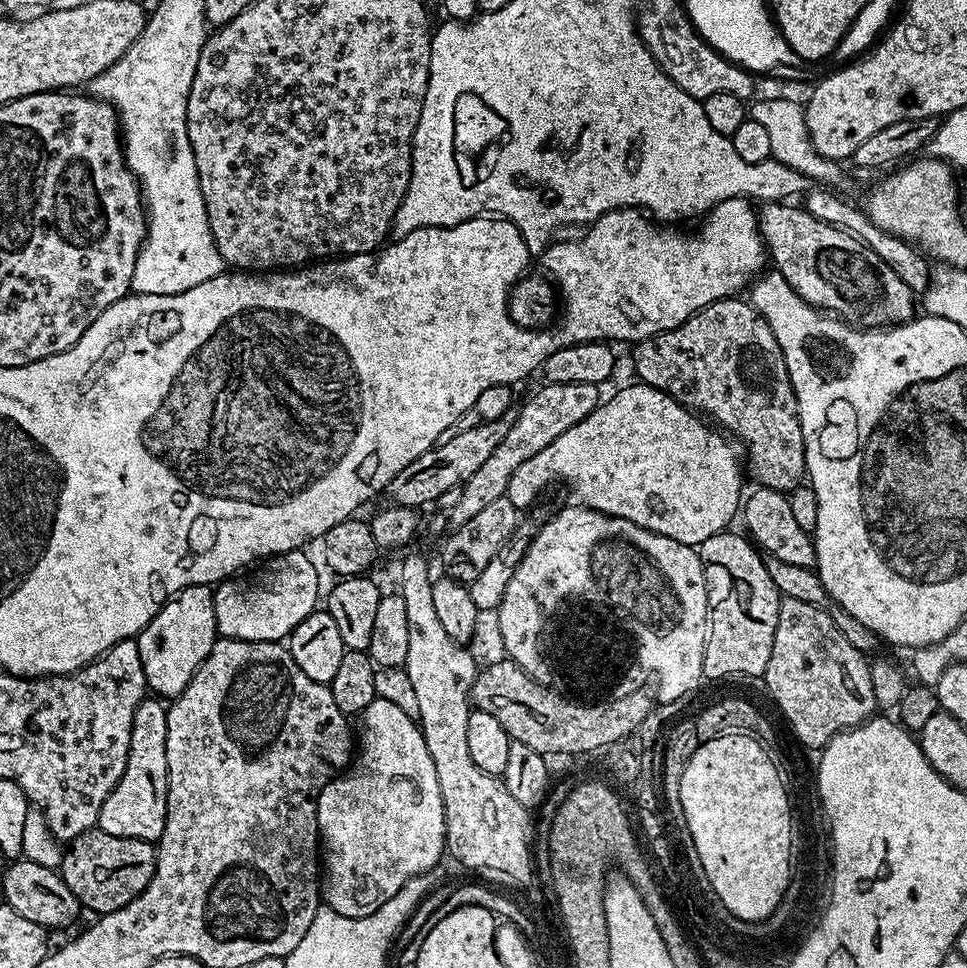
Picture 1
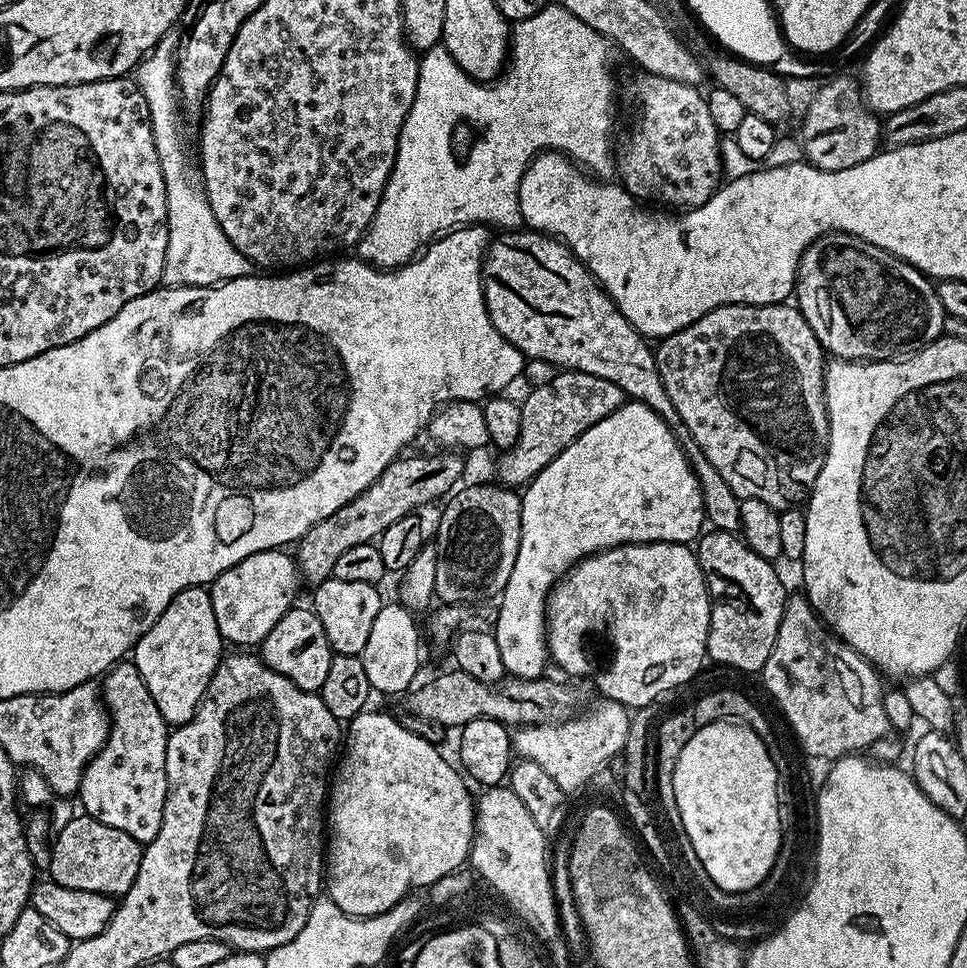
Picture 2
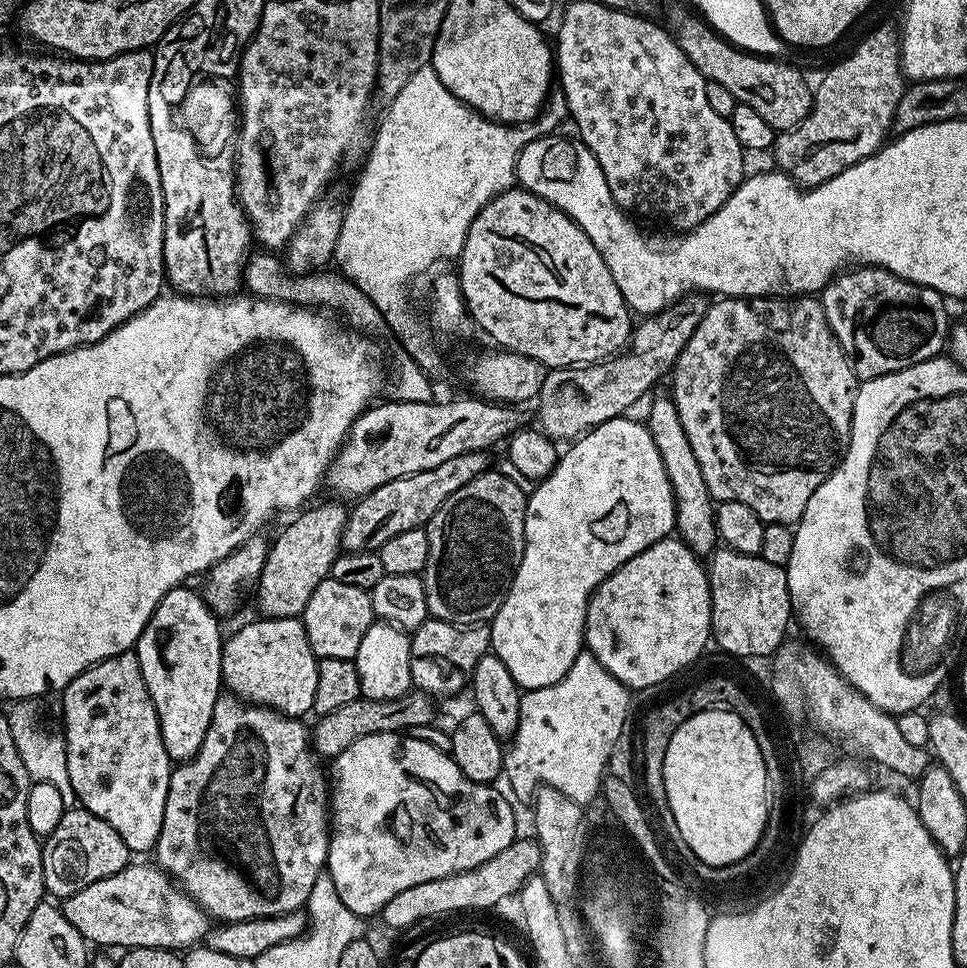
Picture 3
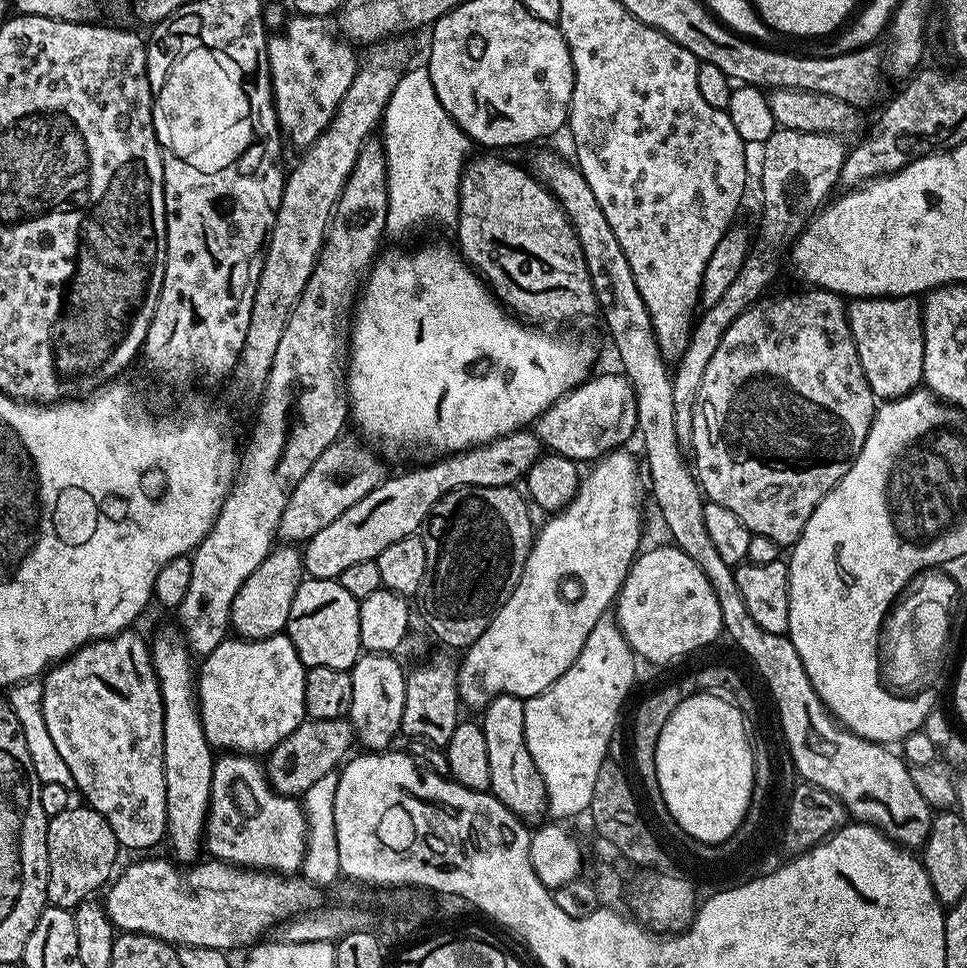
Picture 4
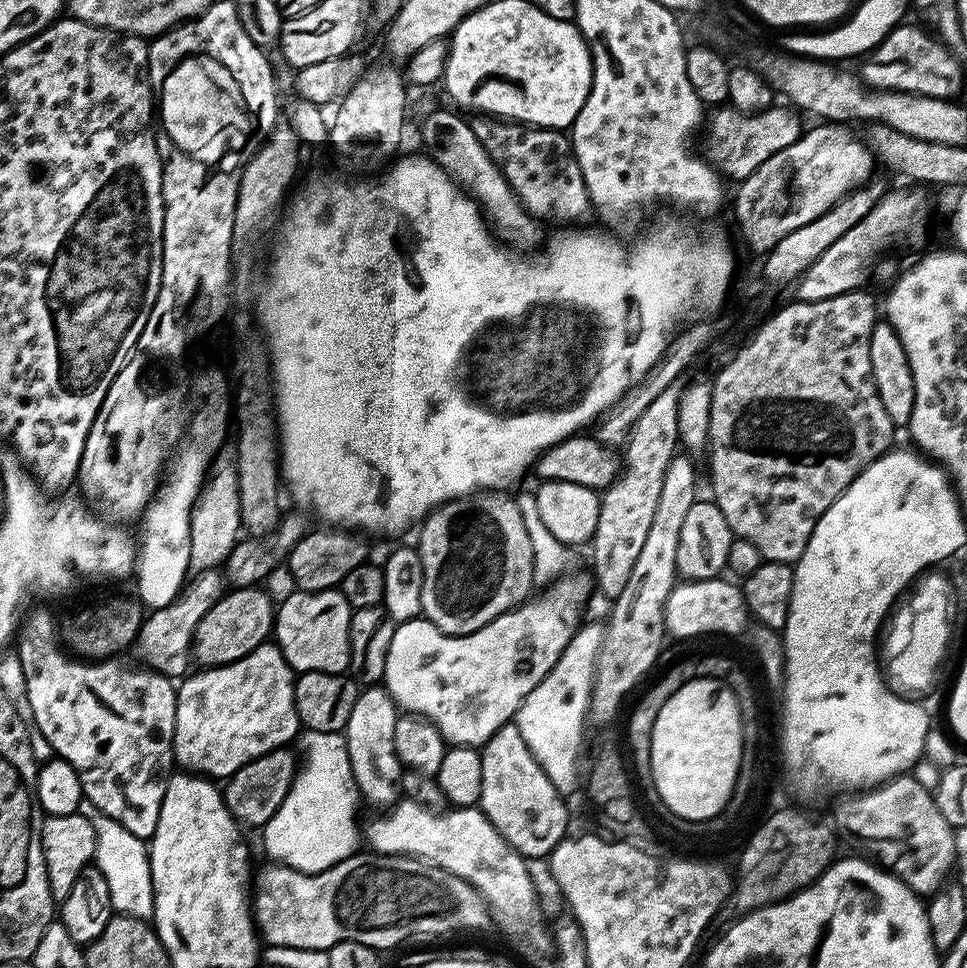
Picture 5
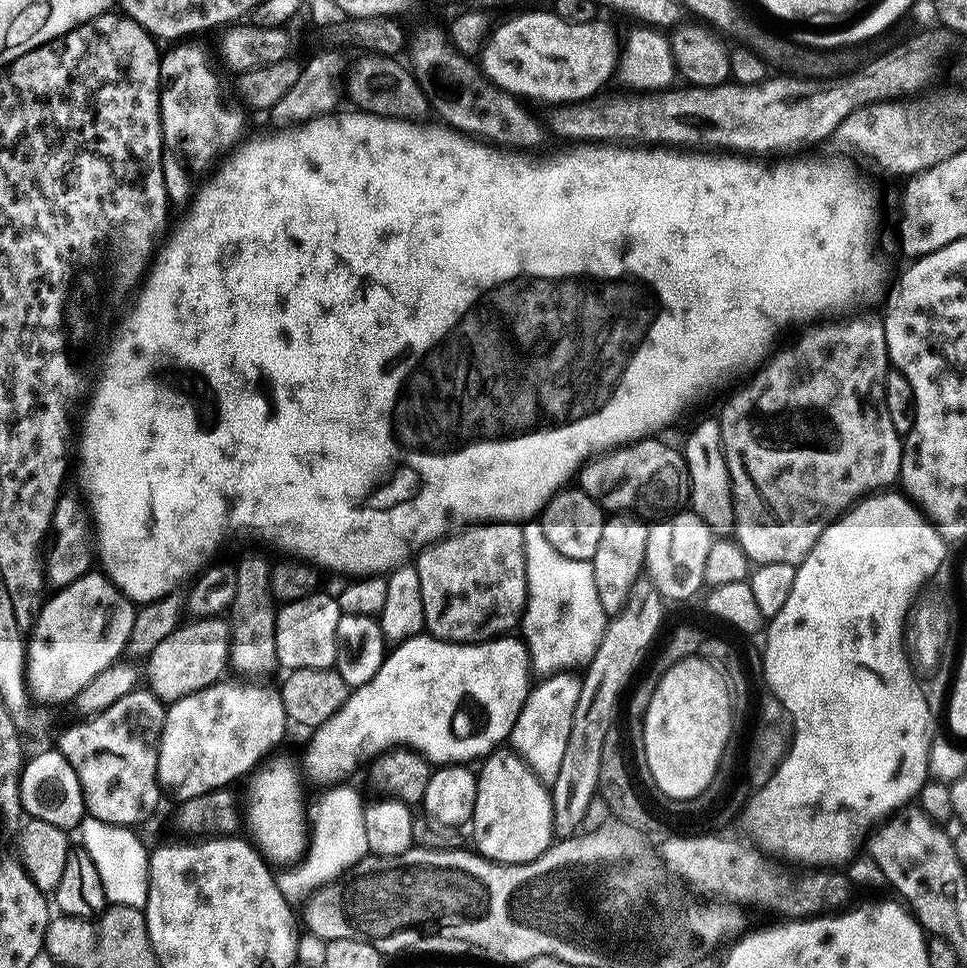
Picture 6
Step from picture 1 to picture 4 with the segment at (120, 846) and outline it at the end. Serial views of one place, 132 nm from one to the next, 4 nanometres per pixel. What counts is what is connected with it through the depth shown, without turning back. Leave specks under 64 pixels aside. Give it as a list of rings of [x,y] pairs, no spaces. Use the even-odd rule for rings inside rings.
[[[70,806],[62,814],[51,817],[48,821],[48,904],[72,910],[96,894],[100,887],[103,889],[117,871],[116,852],[116,835],[100,812],[87,806]]]

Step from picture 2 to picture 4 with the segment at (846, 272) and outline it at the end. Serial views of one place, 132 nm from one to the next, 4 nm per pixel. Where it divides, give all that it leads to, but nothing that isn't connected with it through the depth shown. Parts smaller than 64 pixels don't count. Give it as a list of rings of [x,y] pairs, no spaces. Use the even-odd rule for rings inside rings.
[[[865,296],[856,298],[847,305],[848,325],[854,338],[854,346],[858,350],[858,362],[862,362],[862,370],[866,374],[866,382],[870,382],[870,390],[877,401],[887,402],[905,396],[907,392],[915,392],[921,387],[924,378],[924,317],[922,315],[922,304],[916,296]]]

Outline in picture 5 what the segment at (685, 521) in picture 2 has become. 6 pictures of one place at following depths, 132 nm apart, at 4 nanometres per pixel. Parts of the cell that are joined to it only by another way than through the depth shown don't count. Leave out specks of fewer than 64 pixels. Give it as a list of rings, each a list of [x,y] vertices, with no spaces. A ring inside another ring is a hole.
[[[553,582],[543,589],[541,596],[533,595],[524,601],[523,604],[516,605],[511,612],[504,612],[498,618],[494,618],[494,622],[490,622],[486,626],[482,626],[474,634],[466,634],[465,636],[447,636],[442,630],[438,630],[438,626],[434,626],[429,620],[417,618],[415,620],[407,620],[404,624],[396,624],[392,630],[390,638],[390,650],[386,658],[386,670],[382,681],[383,687],[387,688],[388,693],[392,695],[393,702],[396,703],[397,709],[403,710],[405,713],[414,716],[423,716],[425,720],[439,730],[445,741],[452,746],[482,746],[502,725],[509,723],[515,717],[516,711],[520,709],[520,704],[526,698],[526,694],[530,694],[530,690],[534,690],[534,686],[538,686],[538,682],[542,680],[550,672],[554,666],[554,662],[558,662],[558,658],[562,654],[562,650],[566,650],[566,642],[570,642],[570,638],[576,632],[578,621],[582,616],[582,604],[577,601],[575,588],[570,584],[560,584],[564,582]]]

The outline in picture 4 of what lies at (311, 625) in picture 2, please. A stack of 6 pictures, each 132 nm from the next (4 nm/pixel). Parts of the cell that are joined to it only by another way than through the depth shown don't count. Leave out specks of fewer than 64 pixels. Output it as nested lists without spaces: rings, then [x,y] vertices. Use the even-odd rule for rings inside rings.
[[[287,634],[264,640],[226,638],[201,664],[194,680],[196,699],[202,730],[213,749],[228,754],[267,754],[306,718],[306,669]]]

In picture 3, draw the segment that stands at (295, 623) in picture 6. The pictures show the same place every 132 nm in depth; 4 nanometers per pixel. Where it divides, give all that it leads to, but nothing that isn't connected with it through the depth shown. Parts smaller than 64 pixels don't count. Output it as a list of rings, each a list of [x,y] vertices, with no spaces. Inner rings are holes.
[[[331,578],[322,580],[318,590],[310,594],[302,617],[312,653],[320,660],[326,658],[346,658],[355,660],[358,646],[362,646],[362,634],[374,623],[372,598],[369,589],[346,586]]]

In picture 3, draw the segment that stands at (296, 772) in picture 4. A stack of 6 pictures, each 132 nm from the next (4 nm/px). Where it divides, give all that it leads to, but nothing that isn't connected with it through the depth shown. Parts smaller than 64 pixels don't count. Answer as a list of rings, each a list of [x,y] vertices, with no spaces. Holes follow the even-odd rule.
[[[410,690],[405,696],[393,700],[359,699],[342,706],[342,710],[334,710],[330,714],[319,717],[310,732],[310,739],[317,756],[335,758],[346,750],[346,746],[354,746],[358,738],[366,738],[366,734],[390,734],[391,732],[407,733],[414,726],[426,726],[437,719],[433,697],[424,692]]]

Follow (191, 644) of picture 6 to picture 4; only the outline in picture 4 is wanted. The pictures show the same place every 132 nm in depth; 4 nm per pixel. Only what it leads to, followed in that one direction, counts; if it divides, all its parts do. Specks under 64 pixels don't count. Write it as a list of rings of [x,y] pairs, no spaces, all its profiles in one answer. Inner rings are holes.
[[[273,547],[262,566],[258,566],[258,570],[242,582],[238,594],[234,594],[228,619],[231,631],[245,640],[264,640],[267,636],[281,635],[288,627],[290,602],[294,602],[294,594],[305,576],[304,557],[299,547]]]

